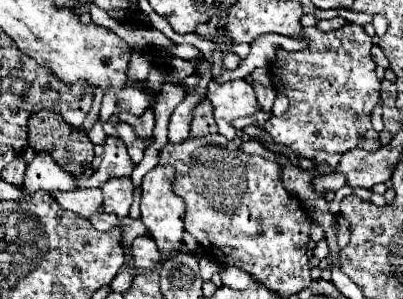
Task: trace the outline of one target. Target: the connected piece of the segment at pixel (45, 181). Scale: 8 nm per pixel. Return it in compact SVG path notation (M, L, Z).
M37 153L37 157L27 165L27 177L23 185L29 189L29 193L35 193L35 191L53 193L53 191L79 189L75 185L73 175L61 171L59 165L53 163L47 153Z

